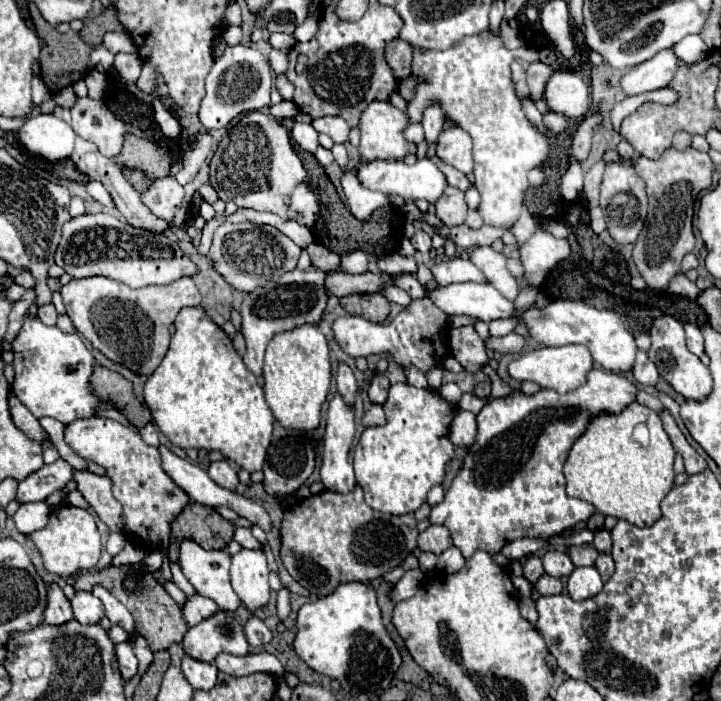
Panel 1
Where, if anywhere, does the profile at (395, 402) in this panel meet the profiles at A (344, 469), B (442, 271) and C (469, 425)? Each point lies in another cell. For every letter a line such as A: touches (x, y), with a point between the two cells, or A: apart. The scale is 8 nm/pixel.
A: touches (354, 472)
B: apart
C: touches (450, 429)

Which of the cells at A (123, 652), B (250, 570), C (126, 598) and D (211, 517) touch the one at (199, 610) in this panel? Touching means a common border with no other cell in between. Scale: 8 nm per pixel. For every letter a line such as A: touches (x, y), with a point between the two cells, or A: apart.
A: apart
B: apart
C: touches (184, 617)
D: apart

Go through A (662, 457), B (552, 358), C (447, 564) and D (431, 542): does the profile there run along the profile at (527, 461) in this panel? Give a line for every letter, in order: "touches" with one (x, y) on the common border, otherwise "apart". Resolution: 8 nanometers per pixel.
A: touches (570, 448)
B: touches (573, 389)
C: touches (460, 551)
D: touches (447, 528)

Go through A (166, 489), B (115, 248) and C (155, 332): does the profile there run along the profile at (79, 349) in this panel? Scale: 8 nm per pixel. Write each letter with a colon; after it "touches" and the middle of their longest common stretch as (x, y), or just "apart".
A: touches (79, 419)
B: apart
C: touches (81, 336)

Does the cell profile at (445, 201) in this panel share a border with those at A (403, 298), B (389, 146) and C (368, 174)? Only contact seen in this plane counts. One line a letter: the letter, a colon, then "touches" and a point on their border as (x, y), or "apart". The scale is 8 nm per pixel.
A: apart
B: apart
C: touches (442, 193)

